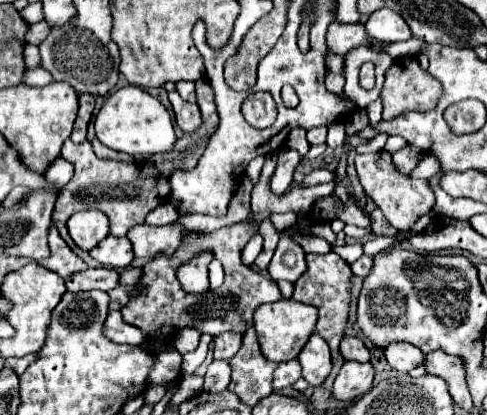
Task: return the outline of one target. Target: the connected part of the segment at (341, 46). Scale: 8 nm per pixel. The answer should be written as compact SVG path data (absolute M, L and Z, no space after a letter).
M334 19L328 25L326 31L326 45L332 53L336 55L346 55L350 47L358 47L360 43L370 43L370 39L366 37L364 25L344 25L338 19Z

